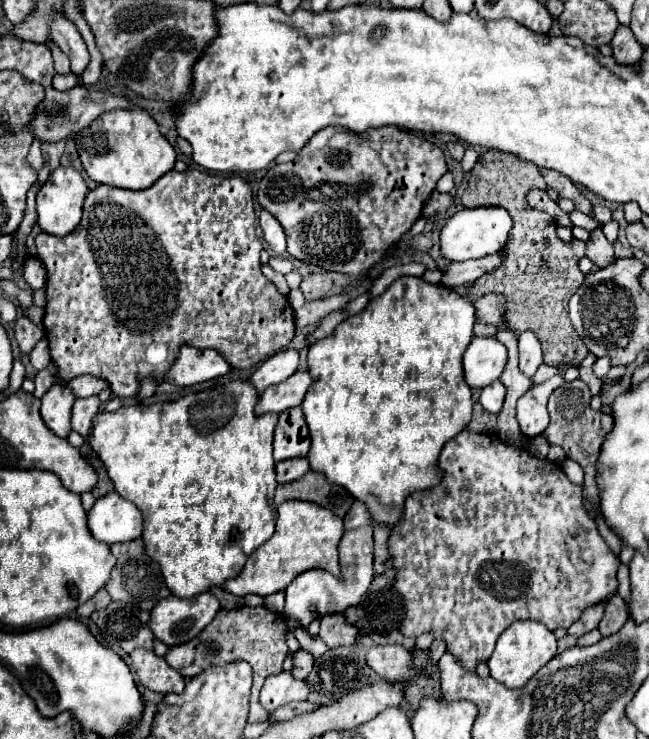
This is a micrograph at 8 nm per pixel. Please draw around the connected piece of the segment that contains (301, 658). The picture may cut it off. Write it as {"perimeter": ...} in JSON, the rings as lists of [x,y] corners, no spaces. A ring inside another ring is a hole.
{"perimeter":[[[298,650],[294,656],[294,668],[292,668],[292,674],[294,678],[298,680],[306,680],[306,676],[312,672],[312,666],[314,666],[314,656],[306,650]]]}

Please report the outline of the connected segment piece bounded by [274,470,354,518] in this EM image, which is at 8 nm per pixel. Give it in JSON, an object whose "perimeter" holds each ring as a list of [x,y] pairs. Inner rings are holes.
{"perimeter":[[[314,470],[306,472],[306,476],[302,476],[300,480],[278,484],[274,504],[278,506],[284,500],[308,500],[328,508],[340,518],[344,518],[348,514],[348,508],[352,508],[354,504],[354,498],[350,492],[346,492],[346,488],[328,482],[322,472]]]}

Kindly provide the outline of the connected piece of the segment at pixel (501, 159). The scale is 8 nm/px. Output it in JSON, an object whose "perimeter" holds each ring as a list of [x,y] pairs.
{"perimeter":[[[488,150],[486,154],[480,154],[478,162],[470,170],[470,180],[462,196],[462,204],[466,208],[502,206],[510,212],[514,220],[510,240],[504,246],[504,252],[508,254],[506,262],[502,264],[502,268],[476,280],[476,286],[470,292],[470,300],[482,296],[484,292],[504,294],[506,320],[510,328],[516,334],[532,330],[542,342],[546,364],[580,364],[588,356],[588,348],[580,340],[568,318],[568,298],[576,290],[576,282],[568,276],[568,270],[578,270],[578,260],[586,256],[586,242],[576,238],[572,238],[570,242],[560,240],[556,236],[554,218],[542,210],[532,208],[526,202],[526,194],[532,188],[546,190],[540,168],[500,150]]]}

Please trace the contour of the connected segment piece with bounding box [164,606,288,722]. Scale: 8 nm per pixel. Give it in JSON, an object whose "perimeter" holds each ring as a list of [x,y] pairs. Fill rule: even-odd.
{"perimeter":[[[240,606],[234,610],[220,610],[216,620],[208,628],[204,628],[204,632],[200,632],[194,640],[168,648],[164,660],[186,678],[196,676],[198,672],[214,664],[222,666],[230,660],[246,660],[254,670],[254,686],[252,686],[252,696],[250,696],[248,722],[266,722],[270,714],[260,706],[258,692],[268,676],[282,672],[282,662],[288,656],[286,632],[288,632],[288,626],[286,626],[284,616],[270,612],[264,606],[256,606],[256,608]]]}

